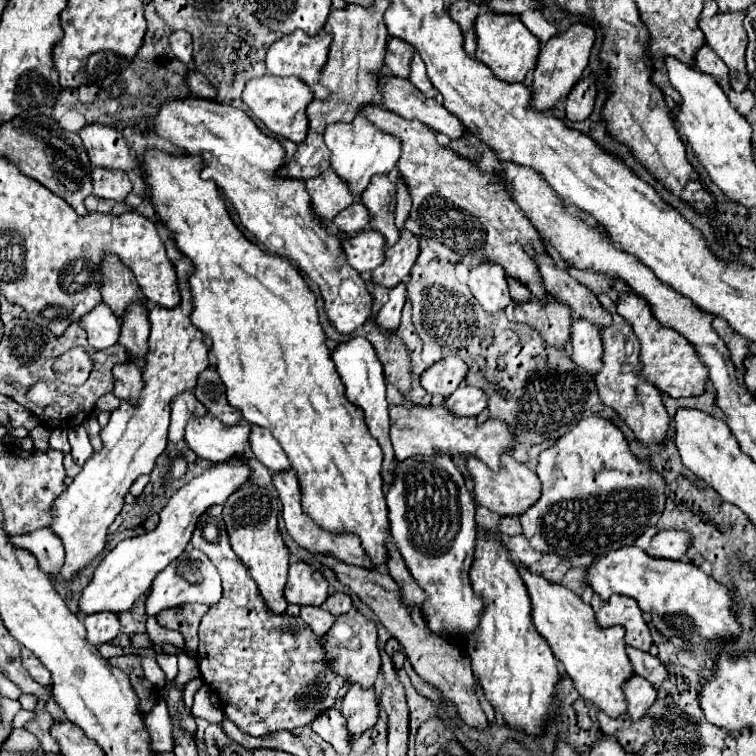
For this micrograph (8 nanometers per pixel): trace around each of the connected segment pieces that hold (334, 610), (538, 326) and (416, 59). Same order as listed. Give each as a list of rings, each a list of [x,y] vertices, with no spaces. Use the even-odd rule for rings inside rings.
[[[332,593],[328,599],[326,599],[326,609],[332,613],[332,615],[344,615],[352,609],[352,599],[350,595],[346,593]]]
[[[530,301],[516,305],[514,315],[518,323],[536,329],[548,345],[558,349],[566,349],[570,345],[570,327],[574,319],[566,305],[556,301],[550,301],[548,305]]]
[[[418,53],[412,55],[412,65],[410,65],[410,75],[408,75],[408,81],[412,81],[412,85],[416,89],[420,89],[426,97],[434,97],[436,95],[436,89],[432,89],[432,83],[428,81],[428,75],[426,75],[426,67],[424,67],[424,61]]]

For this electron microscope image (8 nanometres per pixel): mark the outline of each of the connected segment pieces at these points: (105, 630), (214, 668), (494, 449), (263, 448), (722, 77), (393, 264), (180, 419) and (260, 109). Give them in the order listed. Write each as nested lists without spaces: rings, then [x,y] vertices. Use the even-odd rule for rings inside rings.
[[[92,613],[84,617],[84,625],[88,631],[88,641],[94,645],[106,643],[114,639],[120,631],[120,621],[116,613]]]
[[[214,505],[212,509],[208,509],[208,513],[204,513],[204,517],[200,517],[192,533],[192,545],[200,549],[216,565],[224,587],[222,599],[208,609],[208,613],[200,621],[200,631],[198,631],[200,637],[198,667],[204,683],[220,697],[224,717],[234,721],[234,725],[238,725],[240,731],[254,737],[262,737],[280,729],[290,731],[300,725],[310,725],[322,711],[334,705],[336,695],[344,685],[344,681],[332,675],[330,671],[326,677],[322,639],[316,637],[300,617],[290,617],[286,613],[272,615],[266,609],[266,603],[260,597],[256,583],[248,577],[244,565],[230,549],[220,505]],[[312,687],[316,687],[314,689],[316,695],[308,693]]]
[[[392,407],[390,409],[390,441],[398,461],[404,461],[412,455],[474,455],[484,461],[490,469],[498,471],[500,455],[512,445],[510,431],[500,419],[488,419],[482,425],[476,425],[474,417],[454,417],[444,407]]]
[[[250,423],[250,447],[254,457],[264,463],[270,473],[280,473],[280,471],[288,471],[290,463],[286,453],[282,451],[280,443],[272,437],[272,433],[268,433],[262,427],[256,427]]]
[[[706,43],[696,51],[694,67],[708,73],[708,75],[712,75],[722,85],[728,81],[728,67],[724,65],[724,61]]]
[[[404,229],[398,243],[386,249],[386,261],[372,271],[372,281],[384,287],[396,287],[408,277],[418,255],[420,255],[420,237]]]
[[[186,391],[180,393],[174,401],[172,401],[172,425],[170,425],[170,441],[178,443],[184,441],[184,425],[188,423],[188,419],[192,417],[202,417],[206,413],[204,405],[194,397],[194,393]]]
[[[274,75],[250,79],[244,87],[242,101],[278,137],[290,139],[294,143],[304,141],[306,131],[308,131],[308,121],[306,121],[304,111],[306,111],[306,105],[312,101],[312,93],[300,79],[296,79],[296,77],[274,77]]]

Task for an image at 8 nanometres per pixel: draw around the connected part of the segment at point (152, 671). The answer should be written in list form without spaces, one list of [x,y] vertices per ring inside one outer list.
[[[140,656],[140,658],[146,679],[148,679],[156,688],[164,688],[166,685],[166,677],[156,660],[142,656]]]

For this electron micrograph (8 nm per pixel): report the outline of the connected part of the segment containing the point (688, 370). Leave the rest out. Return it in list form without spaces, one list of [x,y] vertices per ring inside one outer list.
[[[622,291],[618,299],[618,313],[632,325],[636,337],[640,339],[642,351],[640,351],[640,377],[644,381],[650,381],[656,385],[662,393],[668,393],[672,397],[688,397],[688,395],[700,395],[704,391],[704,383],[708,379],[708,369],[698,361],[698,355],[694,347],[688,343],[686,337],[676,333],[670,327],[660,325],[656,321],[648,301],[644,297],[634,295],[630,291]]]

